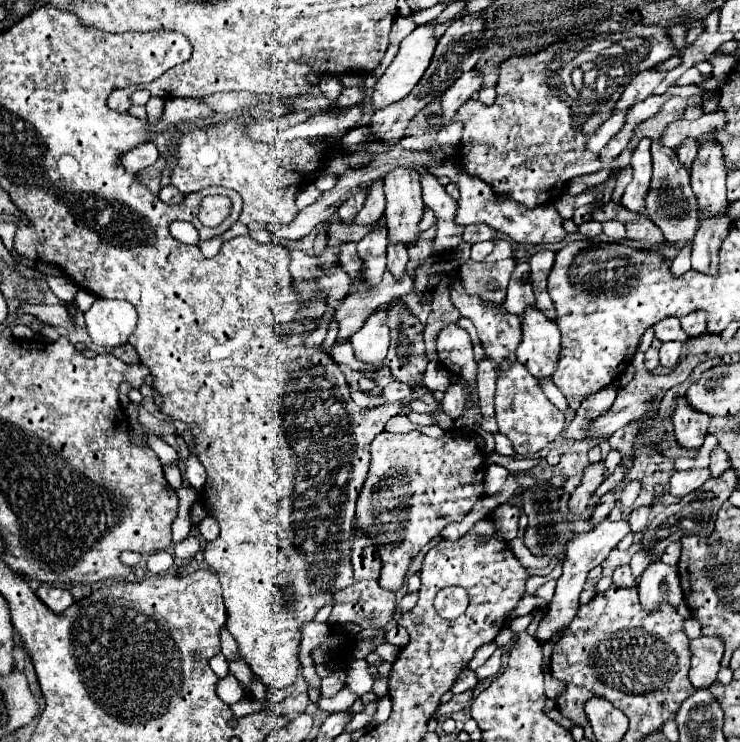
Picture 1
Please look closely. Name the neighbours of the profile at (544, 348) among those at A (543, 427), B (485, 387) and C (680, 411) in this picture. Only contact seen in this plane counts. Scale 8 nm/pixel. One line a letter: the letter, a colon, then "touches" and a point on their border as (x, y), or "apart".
A: touches (526, 369)
B: apart
C: apart

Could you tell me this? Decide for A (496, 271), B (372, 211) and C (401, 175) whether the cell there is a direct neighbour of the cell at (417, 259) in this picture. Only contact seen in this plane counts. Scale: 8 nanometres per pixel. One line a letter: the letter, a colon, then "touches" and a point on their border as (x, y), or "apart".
A: apart
B: apart
C: touches (417, 241)

